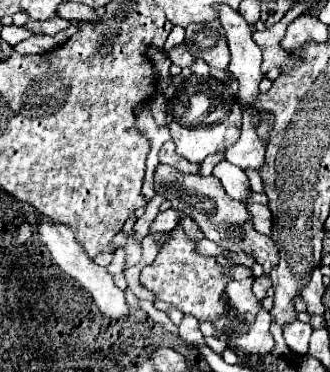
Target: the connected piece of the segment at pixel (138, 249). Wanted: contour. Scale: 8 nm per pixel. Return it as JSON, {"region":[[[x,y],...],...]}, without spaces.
{"region":[[[135,231],[131,233],[131,237],[129,237],[129,243],[127,243],[125,251],[127,251],[127,261],[125,261],[125,267],[137,265],[137,263],[141,261],[142,247],[139,245],[139,243],[137,243],[137,239],[135,239]]]}

